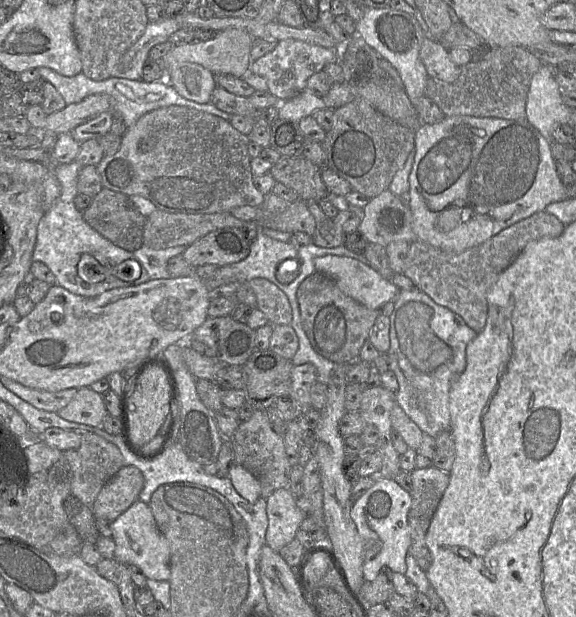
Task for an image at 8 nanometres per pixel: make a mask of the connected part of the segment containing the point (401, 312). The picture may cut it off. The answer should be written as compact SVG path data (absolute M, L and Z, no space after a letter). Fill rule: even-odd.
M419 289L400 290L394 299L394 309L390 319L390 347L387 352L390 370L396 375L399 385L396 403L423 433L436 437L443 431L450 431L449 392L453 380L466 367L466 347L476 336L463 319L448 308L435 303Z

